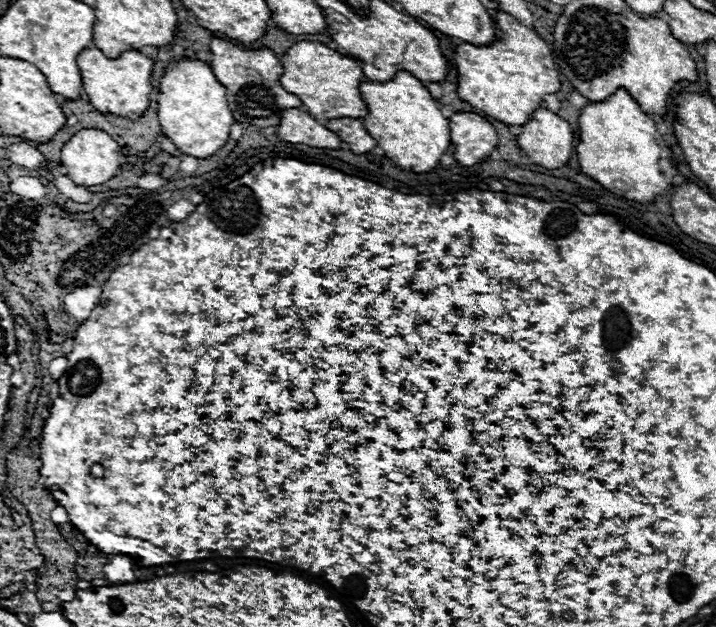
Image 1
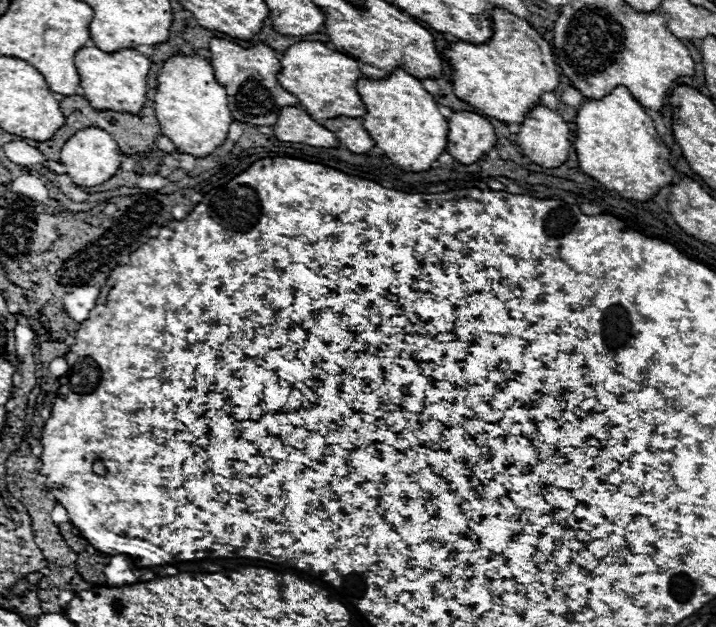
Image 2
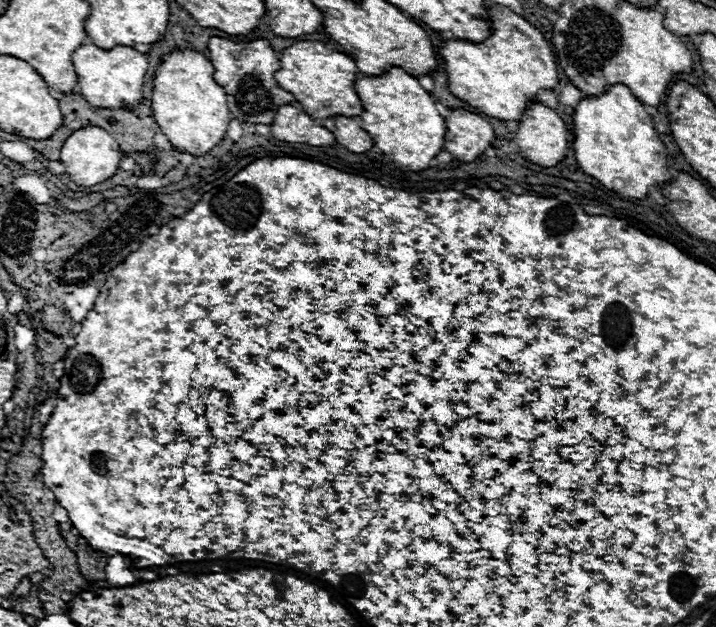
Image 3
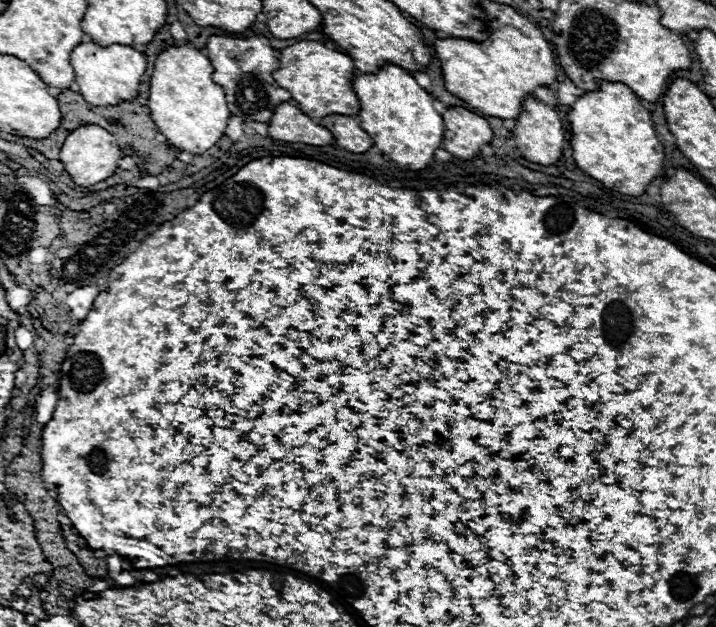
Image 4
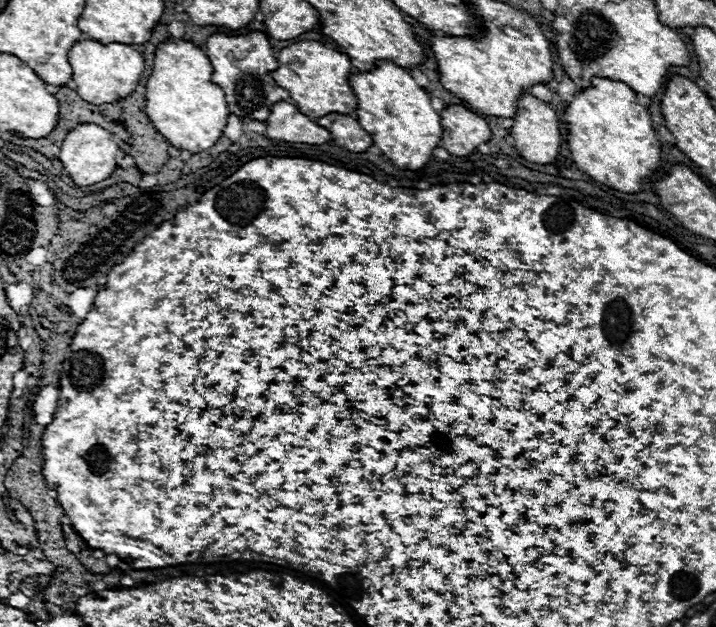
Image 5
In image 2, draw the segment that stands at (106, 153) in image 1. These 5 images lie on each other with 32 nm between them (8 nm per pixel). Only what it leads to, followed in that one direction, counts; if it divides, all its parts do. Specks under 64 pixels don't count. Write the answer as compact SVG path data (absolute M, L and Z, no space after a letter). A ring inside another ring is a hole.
M84 128L78 130L64 146L60 152L60 162L66 166L66 174L72 178L74 184L78 186L98 186L106 180L110 180L122 162L122 152L114 138L100 130L100 128Z

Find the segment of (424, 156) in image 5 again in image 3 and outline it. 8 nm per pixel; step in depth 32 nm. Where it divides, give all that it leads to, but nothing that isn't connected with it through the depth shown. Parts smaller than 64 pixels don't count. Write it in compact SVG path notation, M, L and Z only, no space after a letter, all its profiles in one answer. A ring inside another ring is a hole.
M390 68L382 76L362 76L354 84L364 112L362 128L372 136L374 144L408 172L420 172L430 166L436 154L444 148L446 120L434 106L434 96L402 68Z

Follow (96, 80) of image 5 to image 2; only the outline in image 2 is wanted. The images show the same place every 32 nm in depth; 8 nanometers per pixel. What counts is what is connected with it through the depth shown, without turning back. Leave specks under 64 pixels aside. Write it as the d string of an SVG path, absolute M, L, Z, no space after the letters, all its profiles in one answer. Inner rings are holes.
M84 46L76 54L74 64L80 74L80 86L84 90L84 96L86 100L90 100L94 108L138 114L146 106L146 92L148 92L146 80L152 62L138 50L120 50L114 56L110 56L96 46Z

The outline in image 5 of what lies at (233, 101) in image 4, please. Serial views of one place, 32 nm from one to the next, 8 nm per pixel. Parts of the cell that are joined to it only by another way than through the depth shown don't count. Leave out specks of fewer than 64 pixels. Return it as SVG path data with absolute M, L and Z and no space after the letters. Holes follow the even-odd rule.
M248 32L238 36L228 34L212 34L206 40L206 56L212 62L212 80L222 86L228 102L230 114L240 116L242 120L260 120L266 122L270 116L270 108L276 102L290 100L290 94L280 88L274 78L268 74L278 68L278 60L268 38L262 32Z

